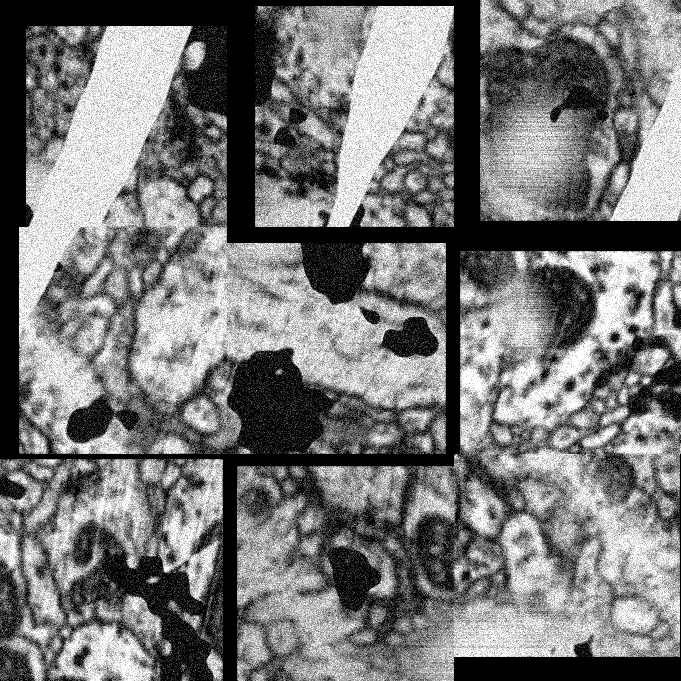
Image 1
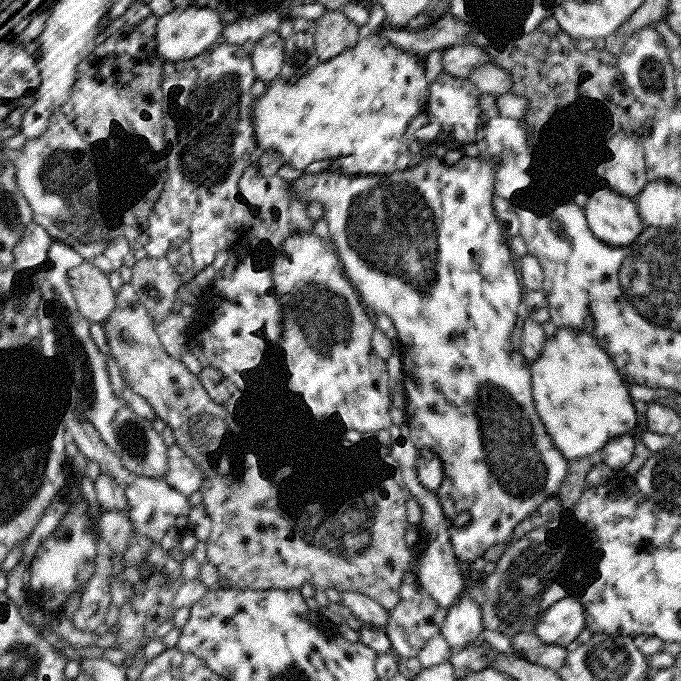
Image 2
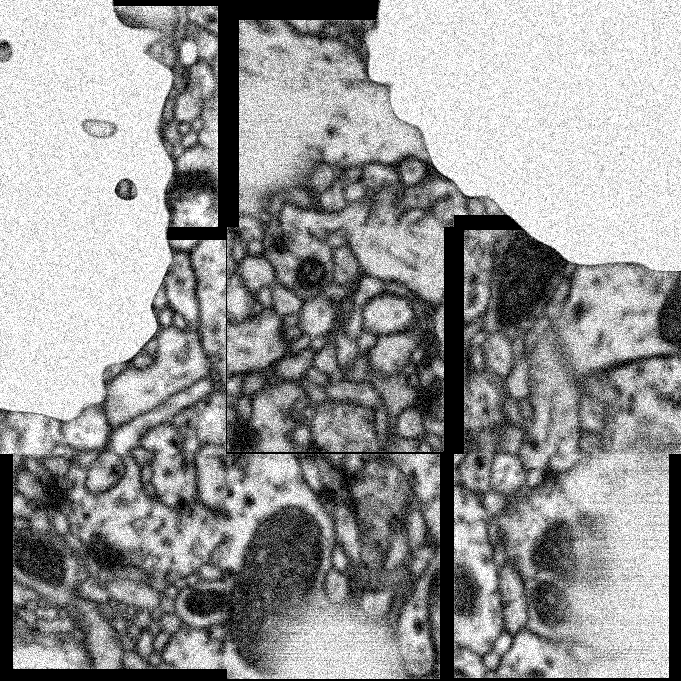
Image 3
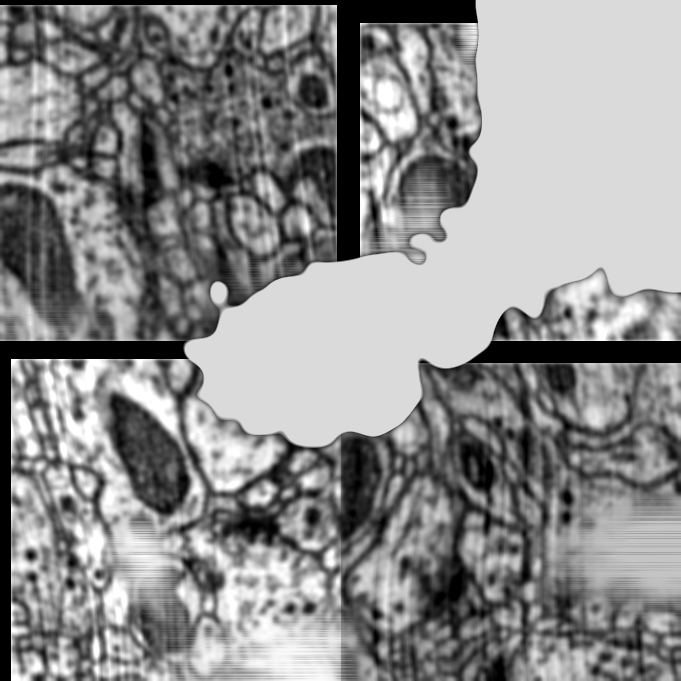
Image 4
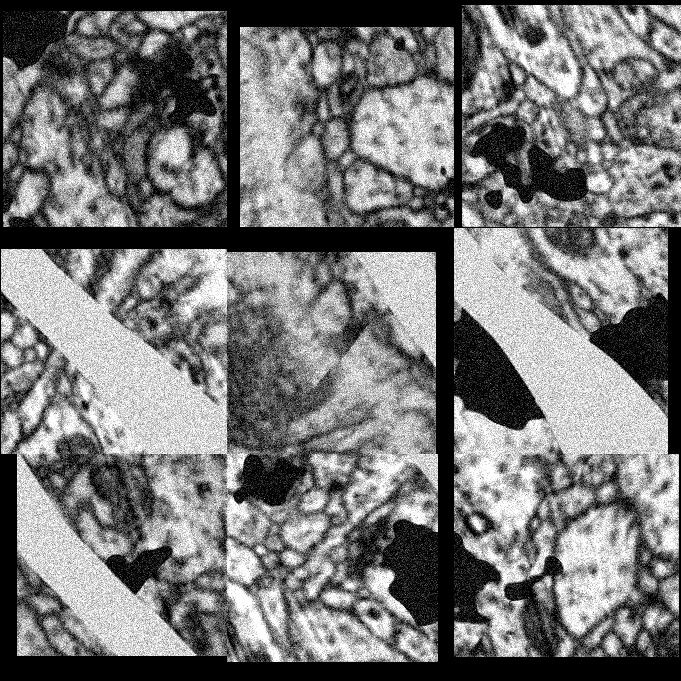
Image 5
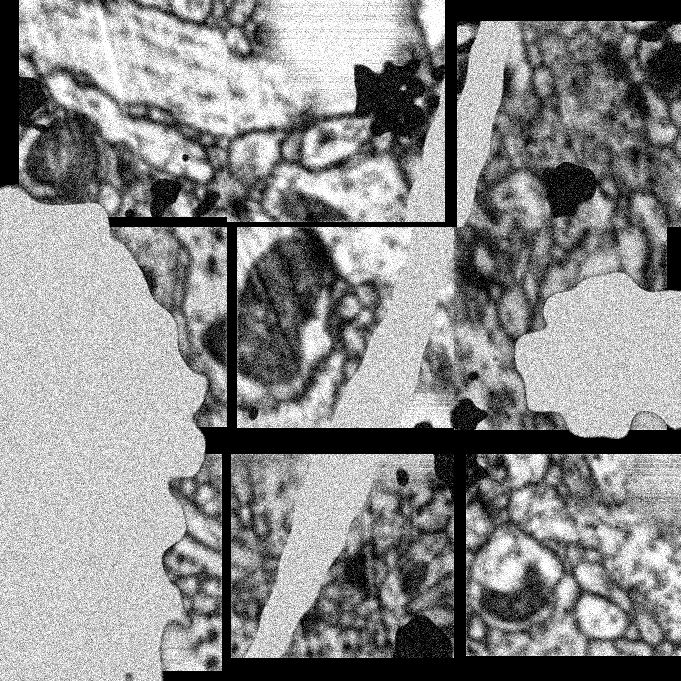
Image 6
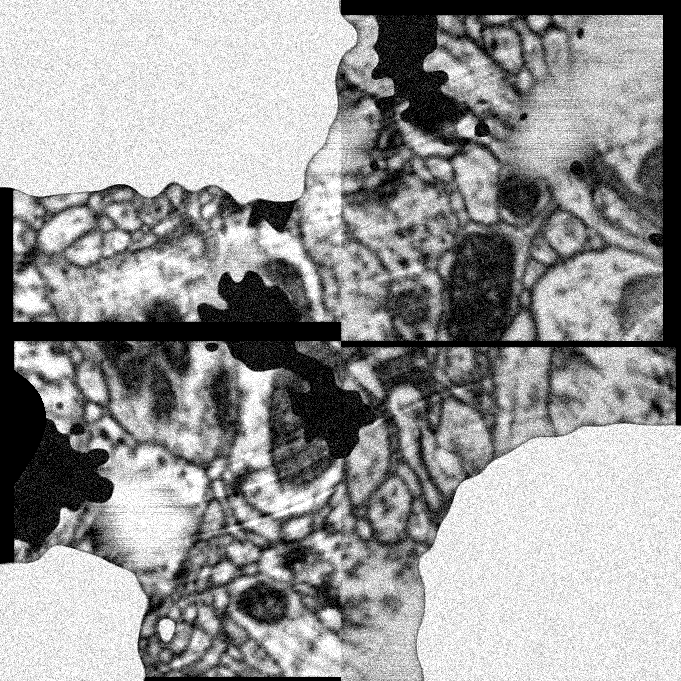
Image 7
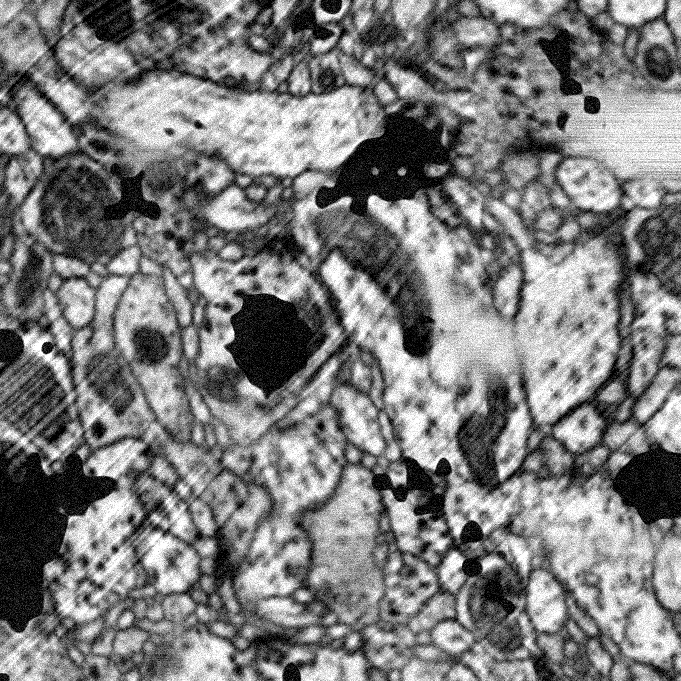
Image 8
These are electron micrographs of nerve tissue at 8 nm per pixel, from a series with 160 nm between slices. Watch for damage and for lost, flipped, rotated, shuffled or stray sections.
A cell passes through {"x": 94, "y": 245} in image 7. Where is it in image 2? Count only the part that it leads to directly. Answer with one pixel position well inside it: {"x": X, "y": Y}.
{"x": 94, "y": 297}

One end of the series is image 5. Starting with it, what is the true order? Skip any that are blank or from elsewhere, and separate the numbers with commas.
5, 2, 4, 8, 6, 1, 3, 7

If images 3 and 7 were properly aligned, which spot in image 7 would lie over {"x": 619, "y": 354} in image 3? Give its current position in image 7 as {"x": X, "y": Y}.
{"x": 593, "y": 369}

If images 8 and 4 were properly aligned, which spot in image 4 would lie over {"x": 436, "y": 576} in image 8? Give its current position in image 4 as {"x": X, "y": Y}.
{"x": 101, "y": 582}

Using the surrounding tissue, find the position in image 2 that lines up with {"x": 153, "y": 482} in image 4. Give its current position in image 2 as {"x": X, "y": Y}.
{"x": 509, "y": 450}

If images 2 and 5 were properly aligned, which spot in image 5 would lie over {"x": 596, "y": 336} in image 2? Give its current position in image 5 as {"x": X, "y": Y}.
{"x": 648, "y": 482}

